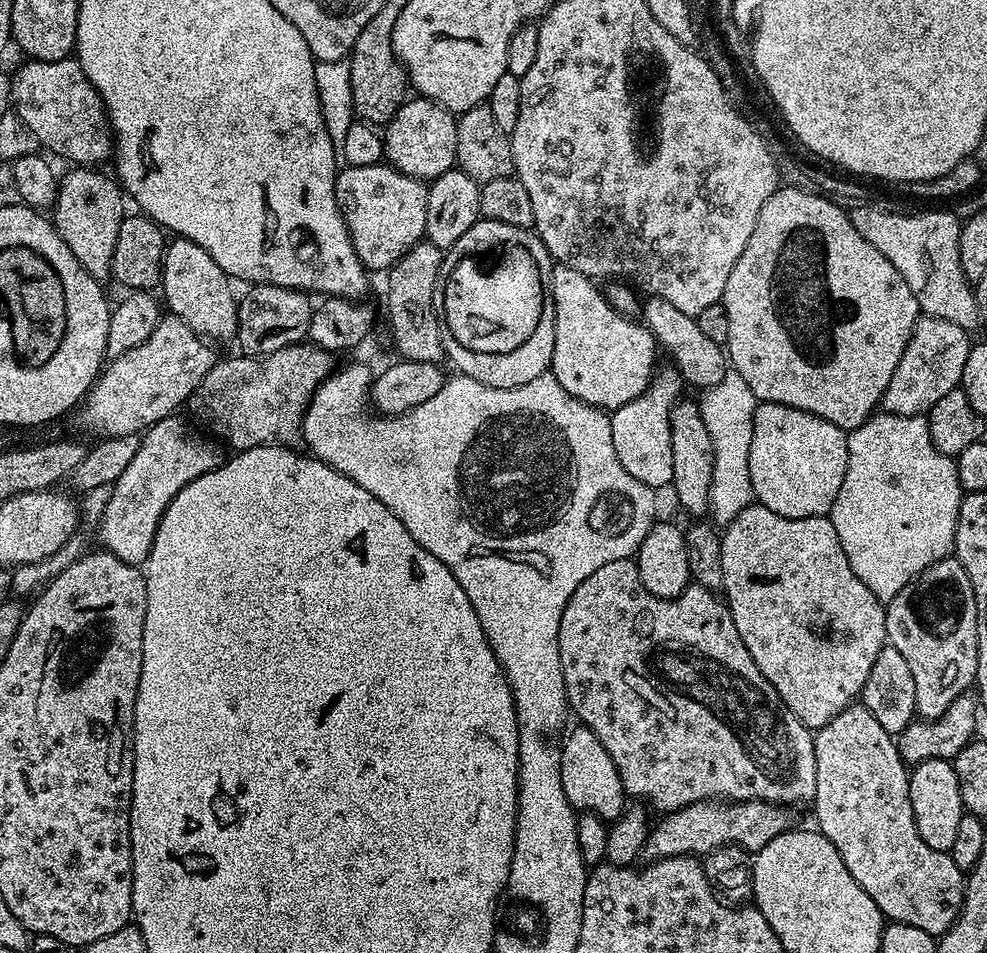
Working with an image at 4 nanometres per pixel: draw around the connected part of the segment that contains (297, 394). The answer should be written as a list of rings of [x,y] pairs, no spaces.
[[[301,342],[265,356],[235,355],[229,360],[217,359],[210,374],[202,378],[189,398],[187,411],[192,411],[217,441],[232,450],[257,448],[263,444],[299,449],[304,415],[312,395],[334,371],[333,353],[317,344]]]

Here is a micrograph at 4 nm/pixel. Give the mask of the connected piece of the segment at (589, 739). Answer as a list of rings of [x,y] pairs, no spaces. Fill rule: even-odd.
[[[576,726],[570,732],[563,737],[560,744],[560,773],[566,798],[577,813],[592,813],[605,822],[617,820],[625,810],[626,793],[622,778],[614,766],[614,758],[606,754],[606,746],[598,742],[598,734],[594,734],[589,728]]]

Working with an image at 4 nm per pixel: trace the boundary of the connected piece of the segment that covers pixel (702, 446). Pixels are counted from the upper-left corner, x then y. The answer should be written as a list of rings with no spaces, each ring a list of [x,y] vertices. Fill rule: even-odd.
[[[695,399],[677,400],[670,414],[670,447],[674,450],[674,474],[670,485],[676,491],[676,500],[692,515],[692,518],[709,511],[710,486],[714,482],[714,446],[710,442],[710,434],[706,430],[706,422],[702,422],[702,410]]]

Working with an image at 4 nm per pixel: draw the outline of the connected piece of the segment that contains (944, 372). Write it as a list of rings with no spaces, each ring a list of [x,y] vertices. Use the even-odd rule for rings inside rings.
[[[924,316],[917,320],[910,342],[898,362],[898,368],[894,370],[894,376],[890,378],[890,384],[886,386],[882,401],[883,411],[899,416],[918,416],[927,414],[950,390],[960,387],[962,378],[962,366],[966,366],[966,354],[970,347],[969,333],[962,326],[954,326],[954,322],[939,320],[933,316]]]

